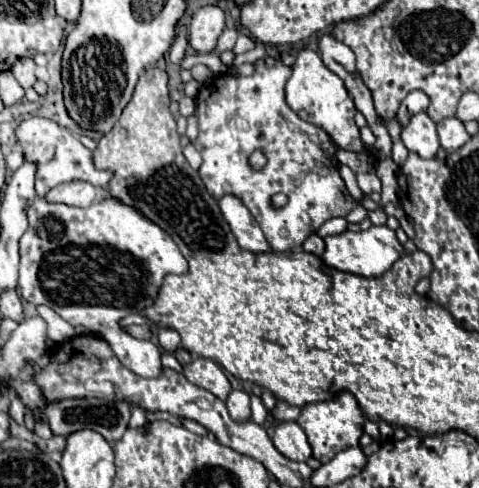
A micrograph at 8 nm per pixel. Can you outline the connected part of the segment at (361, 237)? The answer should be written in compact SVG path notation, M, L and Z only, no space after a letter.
M387 225L381 227L369 227L365 231L343 231L337 235L327 235L323 237L325 241L325 251L319 255L319 259L333 269L345 271L345 273L355 273L363 277L379 277L383 275L401 255L403 247L395 237L395 231L391 231Z

